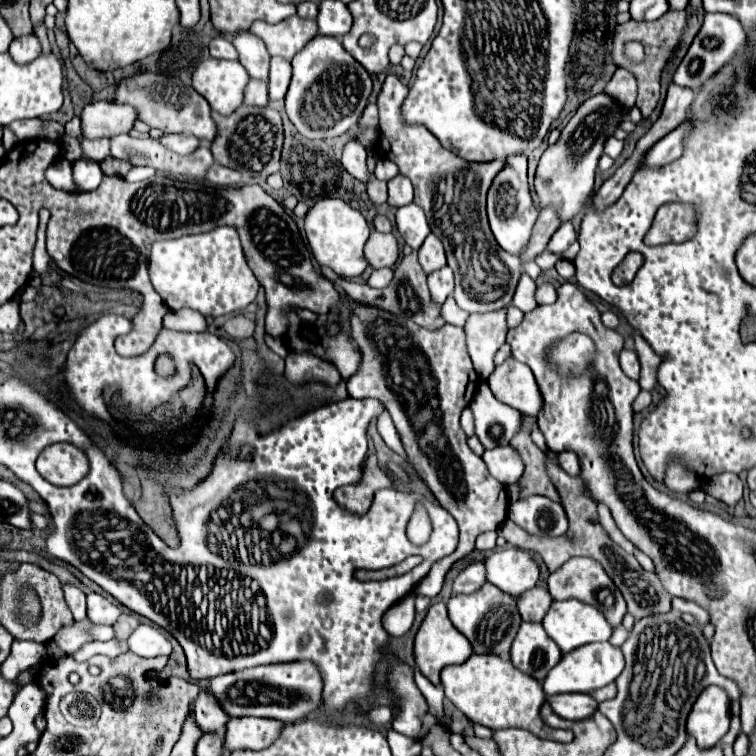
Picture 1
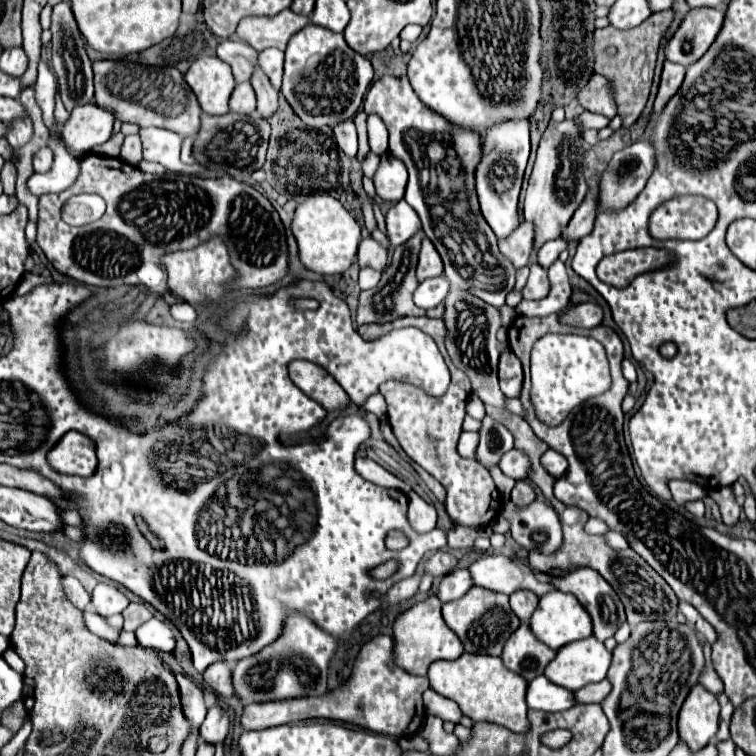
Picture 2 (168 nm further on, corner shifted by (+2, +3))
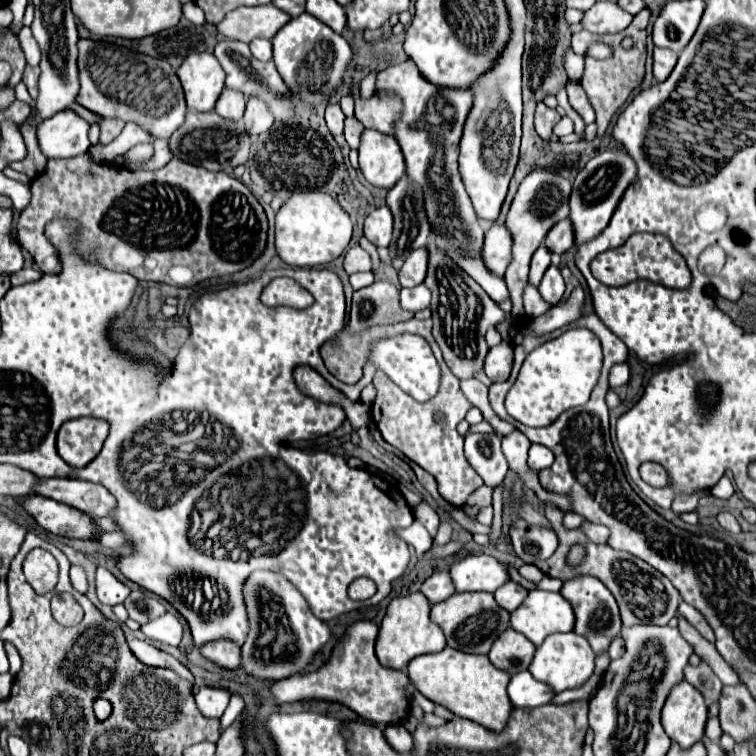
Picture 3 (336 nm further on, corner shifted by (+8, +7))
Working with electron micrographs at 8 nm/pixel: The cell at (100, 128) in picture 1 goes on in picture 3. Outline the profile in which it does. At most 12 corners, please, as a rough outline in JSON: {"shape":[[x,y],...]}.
{"shape":[[64,109],[40,123],[46,157],[90,147],[88,121]]}

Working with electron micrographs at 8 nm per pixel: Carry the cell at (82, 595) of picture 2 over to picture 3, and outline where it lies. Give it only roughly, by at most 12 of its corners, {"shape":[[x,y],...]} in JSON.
{"shape":[[70,567],[72,587],[86,593],[88,581],[80,567]]}

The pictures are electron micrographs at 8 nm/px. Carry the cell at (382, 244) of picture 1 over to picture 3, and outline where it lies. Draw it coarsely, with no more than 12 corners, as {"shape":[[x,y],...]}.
{"shape":[[360,245],[346,253],[344,269],[372,271],[372,259]]}

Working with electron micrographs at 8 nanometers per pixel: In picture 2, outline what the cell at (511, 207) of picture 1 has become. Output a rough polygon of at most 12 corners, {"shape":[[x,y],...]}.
{"shape":[[526,119],[486,131],[476,167],[480,211],[496,237],[518,227],[530,155]]}

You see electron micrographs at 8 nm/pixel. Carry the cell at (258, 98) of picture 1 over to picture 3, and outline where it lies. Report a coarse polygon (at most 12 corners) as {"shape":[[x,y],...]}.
{"shape":[[224,89],[216,113],[242,119],[246,97],[242,91]]}

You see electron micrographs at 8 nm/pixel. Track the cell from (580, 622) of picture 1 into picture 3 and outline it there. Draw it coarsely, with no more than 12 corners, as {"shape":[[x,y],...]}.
{"shape":[[534,589],[510,627],[542,645],[572,631],[572,605],[560,593]]}

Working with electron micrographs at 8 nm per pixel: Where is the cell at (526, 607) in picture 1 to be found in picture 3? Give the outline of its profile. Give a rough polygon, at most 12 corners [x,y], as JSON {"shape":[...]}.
{"shape":[[516,581],[494,591],[498,605],[516,611],[528,595]]}

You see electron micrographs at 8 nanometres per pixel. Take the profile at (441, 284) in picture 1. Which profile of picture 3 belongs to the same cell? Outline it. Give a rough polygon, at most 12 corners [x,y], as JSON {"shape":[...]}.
{"shape":[[428,287],[402,289],[400,303],[412,313],[430,307]]}

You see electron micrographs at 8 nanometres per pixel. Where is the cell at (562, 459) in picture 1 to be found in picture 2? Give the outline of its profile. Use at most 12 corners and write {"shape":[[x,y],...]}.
{"shape":[[548,449],[540,461],[552,477],[564,475],[564,455]]}

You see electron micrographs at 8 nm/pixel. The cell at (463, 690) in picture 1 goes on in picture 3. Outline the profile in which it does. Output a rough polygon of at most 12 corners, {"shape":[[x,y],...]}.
{"shape":[[446,647],[408,665],[412,685],[454,715],[502,731],[510,675]]}

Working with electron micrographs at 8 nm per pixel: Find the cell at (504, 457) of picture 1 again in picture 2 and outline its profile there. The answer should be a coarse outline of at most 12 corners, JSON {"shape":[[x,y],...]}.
{"shape":[[520,449],[500,459],[500,469],[512,479],[528,479],[530,461]]}

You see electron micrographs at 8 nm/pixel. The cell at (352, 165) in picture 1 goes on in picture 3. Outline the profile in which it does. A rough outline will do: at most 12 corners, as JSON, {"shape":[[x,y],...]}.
{"shape":[[338,103],[326,107],[326,123],[334,137],[344,133],[344,113]]}

